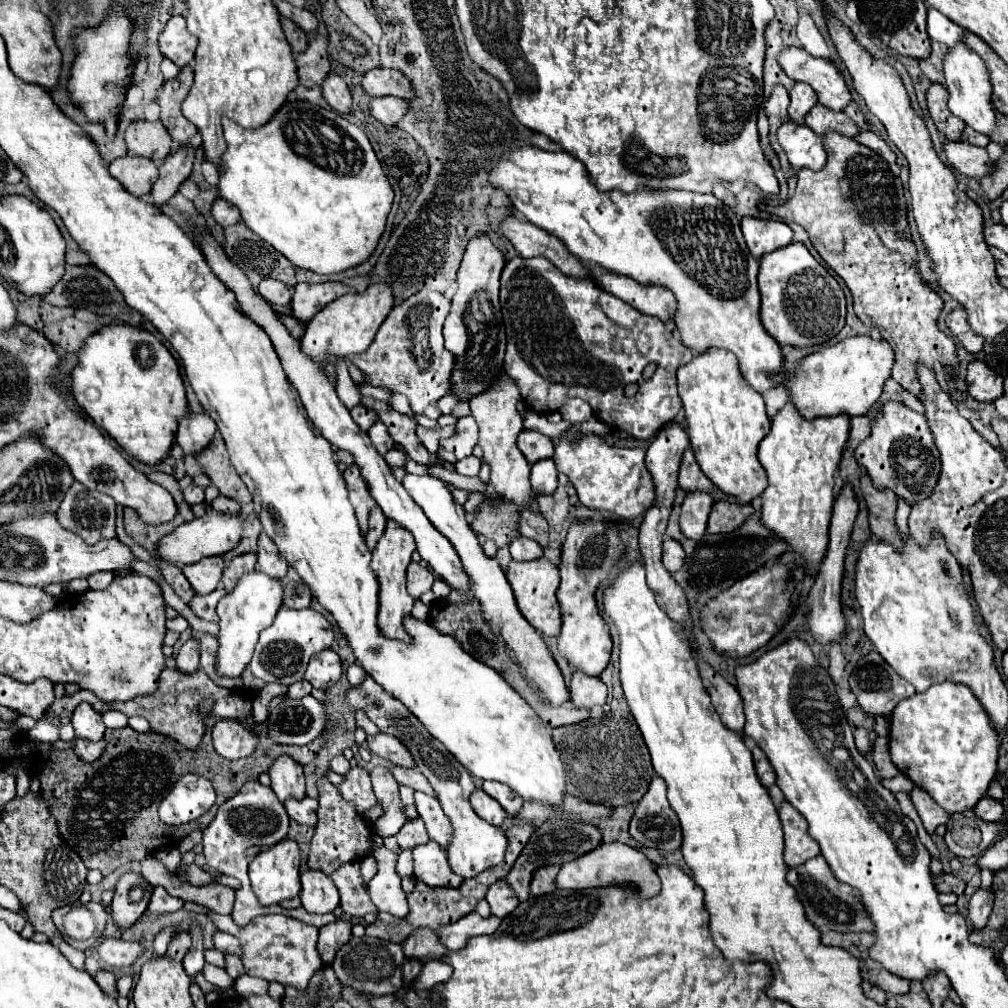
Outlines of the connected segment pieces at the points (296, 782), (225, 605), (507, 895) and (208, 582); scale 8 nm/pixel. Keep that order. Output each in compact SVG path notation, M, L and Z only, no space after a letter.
M282 755L278 757L270 771L268 771L270 779L272 779L272 789L276 793L276 797L280 801L294 797L294 799L302 799L304 793L304 771L302 765L296 763L292 757Z
M260 569L244 575L234 591L230 591L222 601L218 603L218 671L222 677L240 677L242 671L248 667L250 657L254 653L254 647L258 643L258 635L264 627L268 627L280 605L282 605L282 583L278 579L272 579L264 575Z
M496 881L488 893L486 893L486 901L490 903L490 909L492 909L492 915L496 917L506 917L508 913L512 913L516 907L518 907L518 897L514 897L514 891L506 885L506 881Z
M206 557L198 563L182 565L180 569L186 575L186 579L190 581L192 589L198 595L206 595L218 587L222 571L224 571L224 559L222 557Z

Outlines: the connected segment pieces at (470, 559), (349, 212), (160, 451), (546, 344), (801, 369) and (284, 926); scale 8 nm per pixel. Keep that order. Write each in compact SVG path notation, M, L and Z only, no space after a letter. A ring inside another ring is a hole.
M410 473L404 477L402 485L410 493L410 497L414 497L414 501L422 507L422 511L432 521L432 525L444 537L448 537L448 541L458 551L458 557L460 557L460 561L464 565L464 571L468 575L468 581L472 585L472 593L476 595L484 617L492 625L496 625L500 629L502 639L506 641L508 649L514 653L514 659L518 661L518 665L522 667L526 677L532 681L532 685L538 685L538 689L542 689L542 693L546 693L546 699L550 701L550 705L562 705L562 703L570 701L570 691L568 691L568 687L564 683L562 671L556 665L550 649L546 647L542 635L520 613L520 609L518 609L518 605L514 601L512 587L510 587L502 567L498 565L496 559L484 555L482 545L476 539L476 533L468 527L468 523L464 519L462 505L454 503L450 489L440 479L434 479L434 477L428 477L428 475L410 475Z
M288 101L274 117L270 123L258 127L258 129L244 129L240 127L238 123L230 121L230 119L222 119L222 127L224 127L224 137L226 137L226 143L228 143L228 149L222 157L222 167L224 167L224 173L220 173L220 183L218 183L218 191L220 191L220 197L234 203L240 213L242 213L242 219L246 223L246 227L250 227L254 233L258 233L264 241L268 241L274 249L278 249L284 257L288 257L294 265L302 267L302 269L310 269L314 273L340 273L340 271L346 271L350 267L358 267L360 263L364 263L376 249L382 233L384 233L384 227L386 227L386 217L390 213L390 207L392 207L392 199L394 199L394 191L392 191L392 185L368 141L368 137L364 135L364 131L350 123L348 119L344 119L340 113L334 113L332 109L322 109L318 105L312 105L308 101ZM330 133L338 133L340 141L334 139Z
M114 325L114 327L104 327L102 331L90 335L84 343L84 349L80 349L80 363L72 371L72 393L78 405L86 411L86 415L100 429L104 429L130 457L138 459L140 463L156 465L164 461L166 455L170 453L170 447L174 445L176 429L178 429L176 443L182 447L184 455L198 455L206 445L210 445L216 433L216 423L208 413L188 415L184 381L180 377L180 369L172 353L152 333L138 327Z
M520 255L514 257L512 261L506 263L506 267L504 267L504 271L502 271L500 283L502 283L502 287L500 287L500 305L502 305L502 317L504 317L506 337L508 337L504 367L506 367L506 373L518 383L518 387L520 387L520 391L522 391L522 399L524 399L524 403L526 403L532 411L544 413L544 415L546 415L546 413L554 413L554 411L558 411L558 409L564 405L566 399L578 397L578 399L584 399L586 403L590 403L594 415L596 415L602 423L606 423L608 427L614 427L614 429L620 431L620 433L628 433L628 435L632 435L634 439L652 439L652 437L662 429L662 425L664 425L666 421L672 421L672 419L678 415L678 411L680 411L680 407L682 407L682 401L680 401L678 391L676 391L676 371L678 371L678 367L682 367L682 365L686 365L688 361L692 361L694 353L692 353L692 349L688 349L686 345L682 345L680 339L674 339L674 333L672 333L670 329L666 329L666 325L662 325L662 321L658 321L658 317L654 317L654 315L644 315L644 313L640 313L638 309L634 309L632 305L626 305L626 301L622 301L622 299L618 299L618 297L614 297L614 295L610 295L610 293L606 293L606 291L600 291L600 289L594 285L594 281L590 281L590 279L572 279L572 277L564 275L564 273L562 273L560 269L556 269L548 259L542 259L542 257L532 257L532 259L526 259L526 257L520 257ZM650 363L656 365L656 371L652 373L652 377L644 379L642 371L644 371ZM628 383L636 383L636 385L638 385L638 391L636 391L636 395L632 395L632 397L626 397L626 395L624 395L624 387L626 387Z
M856 335L832 347L824 347L822 351L806 355L798 363L796 375L790 371L782 371L778 375L770 375L770 379L776 385L788 387L790 391L788 401L806 419L822 415L840 415L840 413L854 417L854 415L866 415L878 401L884 389L884 381L890 377L892 365L894 365L894 353L884 339L872 339L870 335Z
M208 913L214 923L218 925L220 931L230 931L234 937L242 941L242 963L246 975L266 979L268 983L278 981L284 987L296 987L296 989L306 989L310 977L324 965L316 943L318 943L318 929L310 927L298 919L290 919L286 915L262 915L250 921L250 925L234 925L234 919L230 915L218 915L218 913Z

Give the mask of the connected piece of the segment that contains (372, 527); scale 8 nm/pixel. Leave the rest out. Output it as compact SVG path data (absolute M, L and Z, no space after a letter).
M372 509L370 511L370 517L368 517L368 531L366 531L366 543L370 549L374 549L376 541L380 539L380 535L384 533L384 527L386 527L386 517L382 513L382 509Z

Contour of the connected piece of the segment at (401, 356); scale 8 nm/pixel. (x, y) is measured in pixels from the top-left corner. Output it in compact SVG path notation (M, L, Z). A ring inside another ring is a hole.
M420 289L390 311L366 353L350 355L348 361L364 373L368 385L402 393L408 397L414 413L438 419L442 413L436 403L450 391L450 373L454 371L454 355L444 347L442 339L442 325L448 311L450 299L438 291Z

